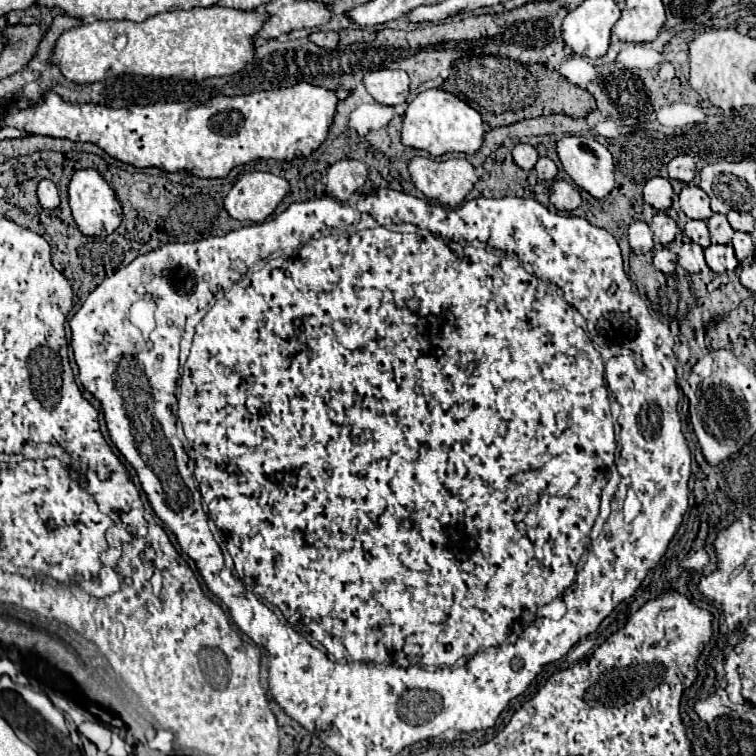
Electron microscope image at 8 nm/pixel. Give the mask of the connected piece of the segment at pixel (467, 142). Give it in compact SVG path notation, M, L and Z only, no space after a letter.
M435 88L425 90L409 102L407 112L403 116L403 130L401 130L401 142L409 148L425 150L433 156L443 156L447 152L465 152L475 154L483 146L483 120L481 114L471 108L467 102L459 100L457 96Z

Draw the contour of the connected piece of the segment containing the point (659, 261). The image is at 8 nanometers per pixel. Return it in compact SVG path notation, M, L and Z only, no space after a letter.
M663 248L663 250L655 252L653 264L655 264L655 268L661 270L663 274L671 274L671 272L675 270L675 266L677 266L677 256L675 256L673 252L669 252L667 248Z

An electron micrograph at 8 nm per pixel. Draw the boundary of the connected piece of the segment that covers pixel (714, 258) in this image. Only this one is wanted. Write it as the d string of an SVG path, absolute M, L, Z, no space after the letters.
M711 244L709 248L705 248L705 260L707 260L707 266L717 274L733 272L739 264L733 254L733 246L729 246L729 244L725 244L725 246Z

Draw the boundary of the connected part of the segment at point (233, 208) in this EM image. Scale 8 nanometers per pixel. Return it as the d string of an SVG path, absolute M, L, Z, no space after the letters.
M247 172L227 194L225 210L235 220L263 222L289 192L289 182L269 172Z

